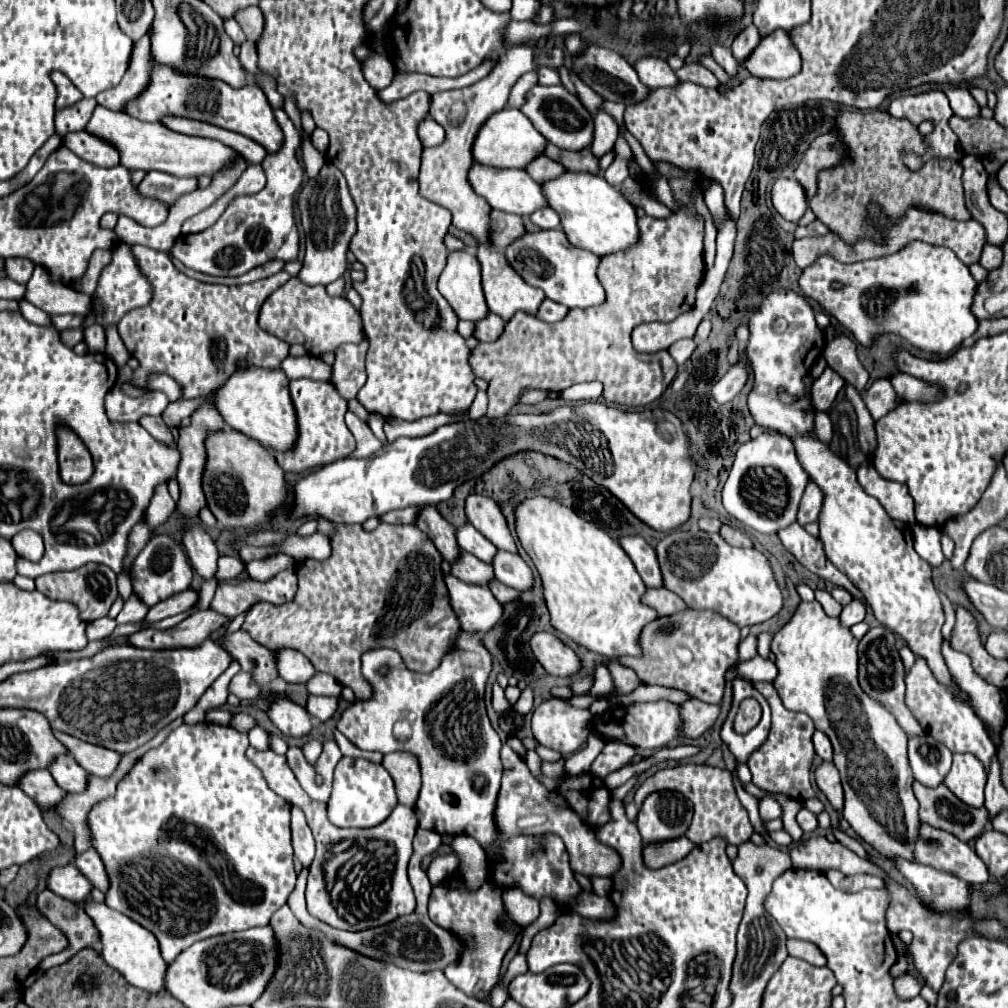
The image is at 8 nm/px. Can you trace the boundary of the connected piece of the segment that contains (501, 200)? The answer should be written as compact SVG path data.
M474 161L468 171L468 183L474 189L474 193L478 193L480 197L484 197L488 201L488 205L492 209L500 209L506 213L530 215L532 211L546 205L542 187L538 183L534 183L534 179L530 179L530 175L526 175L524 169L496 169L496 167L486 167L486 165Z

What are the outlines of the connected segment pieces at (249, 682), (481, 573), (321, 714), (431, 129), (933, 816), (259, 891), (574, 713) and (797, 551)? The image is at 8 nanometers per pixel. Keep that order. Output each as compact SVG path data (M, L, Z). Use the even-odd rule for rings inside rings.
M238 671L230 681L230 693L234 693L242 701L252 701L260 693L260 685L254 681L252 673Z
M460 549L460 555L456 557L456 561L452 563L450 573L466 583L474 583L474 585L488 585L490 579L494 577L492 565L482 563L480 559L474 559L474 555L470 555L468 551Z
M310 695L308 701L306 701L306 711L308 711L310 717L314 717L318 721L326 721L328 717L334 715L336 705L338 705L336 697L316 697L316 695Z
M426 117L418 123L418 137L420 137L424 147L434 147L434 145L442 143L444 135L446 133L442 131L442 127L432 117Z
M914 781L914 795L922 805L922 821L952 833L960 841L974 839L988 825L984 807L974 809L962 803L944 783L938 787L924 787L920 781Z
M206 721L196 723L196 725L182 723L180 727L170 731L170 735L166 737L166 741L160 747L146 751L146 755L142 755L132 765L132 769L118 781L116 795L102 799L88 813L86 825L90 827L90 843L98 851L98 855L106 867L106 875L110 879L110 887L106 891L104 903L108 907L124 913L132 921L140 923L150 933L154 933L154 937L160 943L162 959L166 963L172 963L176 959L176 955L180 951L184 951L186 947L190 947L194 941L200 941L200 939L212 937L212 935L268 925L272 913L286 903L290 891L294 889L296 869L294 869L294 861L292 861L292 843L290 843L290 803L286 803L280 795L276 795L268 787L262 771L246 759L246 747L248 747L248 735L238 733L232 727L222 727L222 725L214 725L214 723L206 723Z
M554 697L534 709L530 723L534 737L544 747L570 755L590 735L592 715L588 709L572 707L566 699Z
M792 523L786 529L778 531L778 537L782 541L782 545L796 557L798 563L802 563L808 571L812 571L814 575L832 581L838 587L844 587L846 591L850 591L856 599L864 601L864 597L860 595L860 591L850 583L850 579L846 579L846 575L842 575L824 555L822 543L818 537L812 537L810 533L804 531L802 525Z

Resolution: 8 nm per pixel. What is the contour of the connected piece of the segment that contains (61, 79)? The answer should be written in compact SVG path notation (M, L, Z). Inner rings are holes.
M52 71L50 73L50 79L54 81L56 85L56 91L58 91L58 99L56 99L56 109L64 109L64 107L70 107L74 105L76 101L82 99L82 93L68 81L68 77L64 73L58 73L58 71Z

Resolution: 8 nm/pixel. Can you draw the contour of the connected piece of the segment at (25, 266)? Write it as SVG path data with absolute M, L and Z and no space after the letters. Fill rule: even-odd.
M6 259L5 271L9 279L26 285L30 275L32 275L32 271L34 271L34 265L28 263L26 259Z

